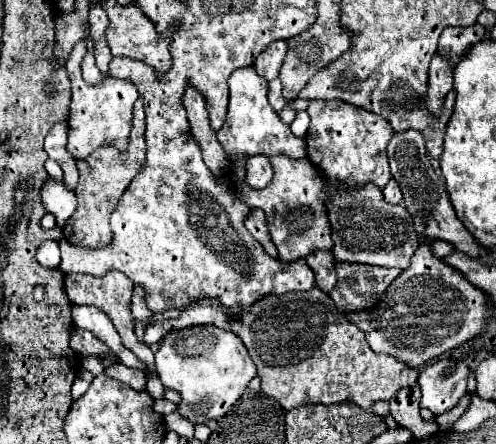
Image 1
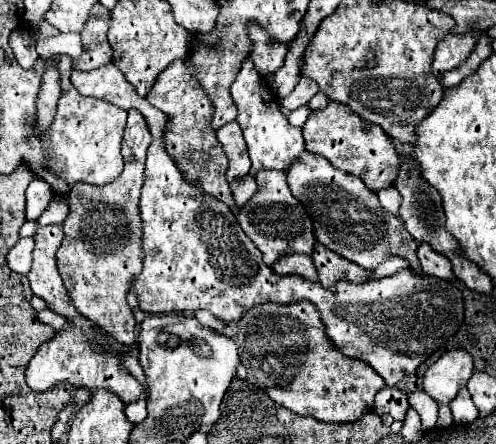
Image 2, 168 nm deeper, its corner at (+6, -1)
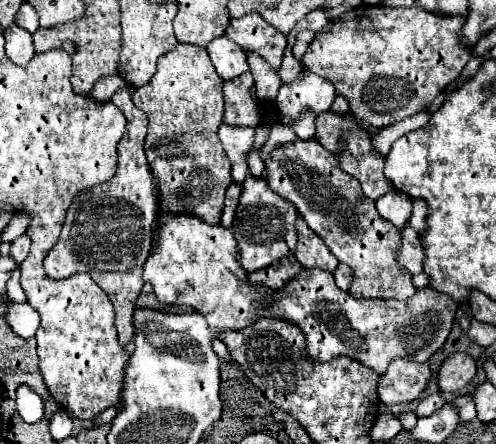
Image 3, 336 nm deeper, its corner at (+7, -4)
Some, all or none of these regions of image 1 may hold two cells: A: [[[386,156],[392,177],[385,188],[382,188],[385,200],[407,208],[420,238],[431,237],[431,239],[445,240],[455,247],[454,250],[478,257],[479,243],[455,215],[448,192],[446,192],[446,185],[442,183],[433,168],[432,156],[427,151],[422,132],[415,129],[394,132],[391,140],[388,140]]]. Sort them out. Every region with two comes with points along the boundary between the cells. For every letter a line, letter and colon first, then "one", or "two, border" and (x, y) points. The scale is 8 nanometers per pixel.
A: two, border (392, 176), (398, 183), (402, 195), (402, 204)

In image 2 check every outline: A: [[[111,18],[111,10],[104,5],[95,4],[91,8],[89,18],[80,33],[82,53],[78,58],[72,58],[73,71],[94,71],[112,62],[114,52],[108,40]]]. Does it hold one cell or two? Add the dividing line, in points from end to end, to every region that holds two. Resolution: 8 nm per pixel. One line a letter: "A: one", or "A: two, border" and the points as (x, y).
A: one

